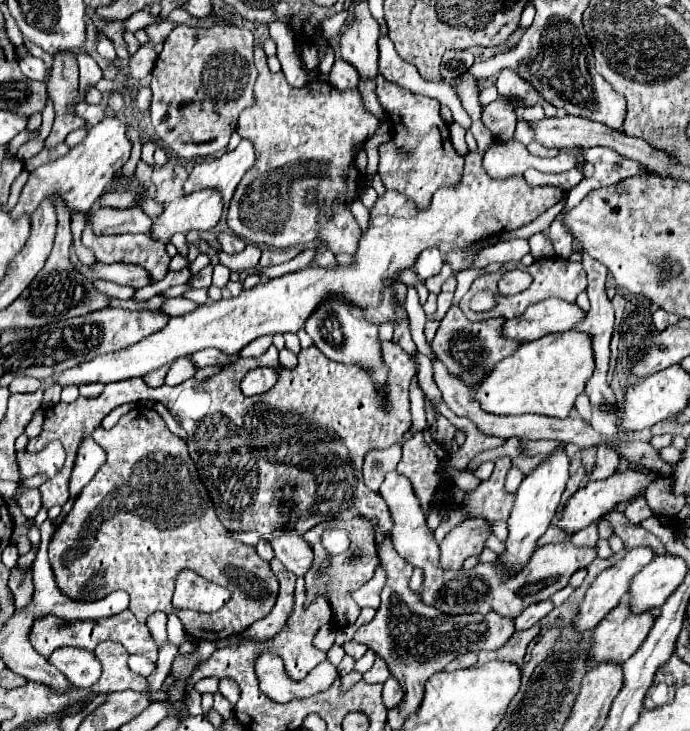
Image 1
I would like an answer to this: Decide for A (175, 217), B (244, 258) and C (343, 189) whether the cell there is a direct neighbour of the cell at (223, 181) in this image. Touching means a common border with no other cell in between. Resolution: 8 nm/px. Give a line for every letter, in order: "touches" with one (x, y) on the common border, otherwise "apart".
A: touches (208, 189)
B: apart
C: touches (247, 169)

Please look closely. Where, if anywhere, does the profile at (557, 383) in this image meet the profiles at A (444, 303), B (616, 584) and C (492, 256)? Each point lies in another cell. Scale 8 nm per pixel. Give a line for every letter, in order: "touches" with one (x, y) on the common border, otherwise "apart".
A: apart
B: apart
C: apart

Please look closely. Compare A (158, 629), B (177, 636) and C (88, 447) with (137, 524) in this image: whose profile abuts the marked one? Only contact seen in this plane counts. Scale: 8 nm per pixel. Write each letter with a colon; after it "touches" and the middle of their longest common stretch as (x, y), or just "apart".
A: touches (154, 612)
B: touches (179, 619)
C: touches (98, 468)

